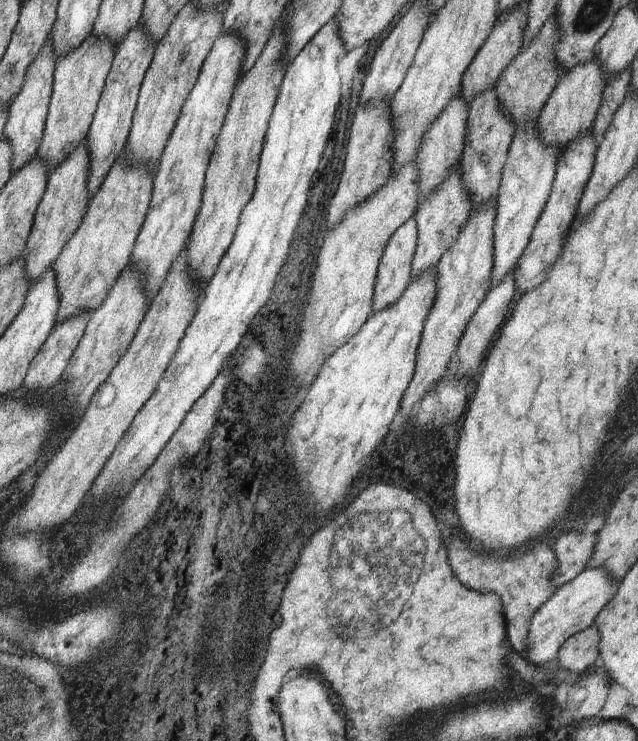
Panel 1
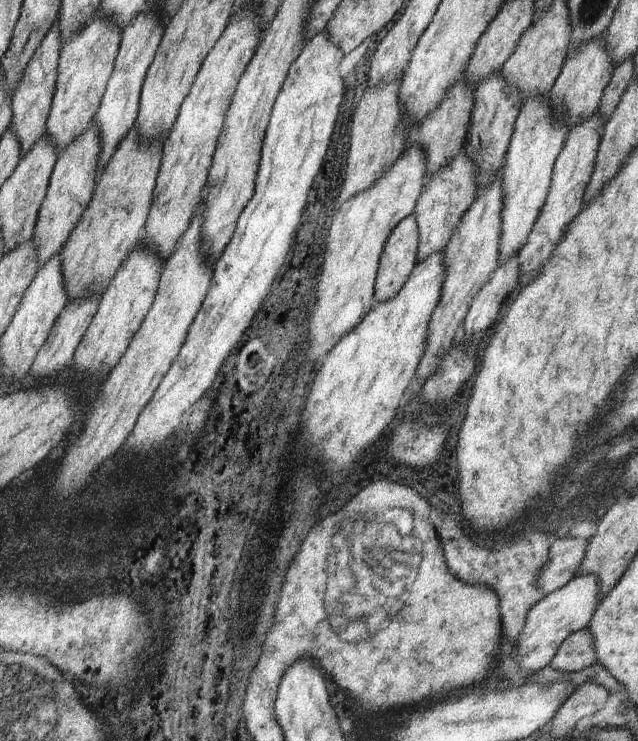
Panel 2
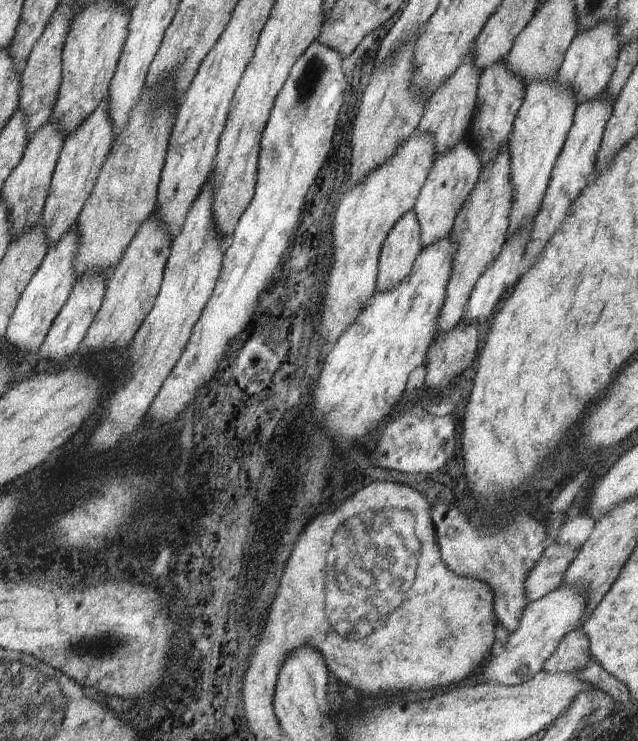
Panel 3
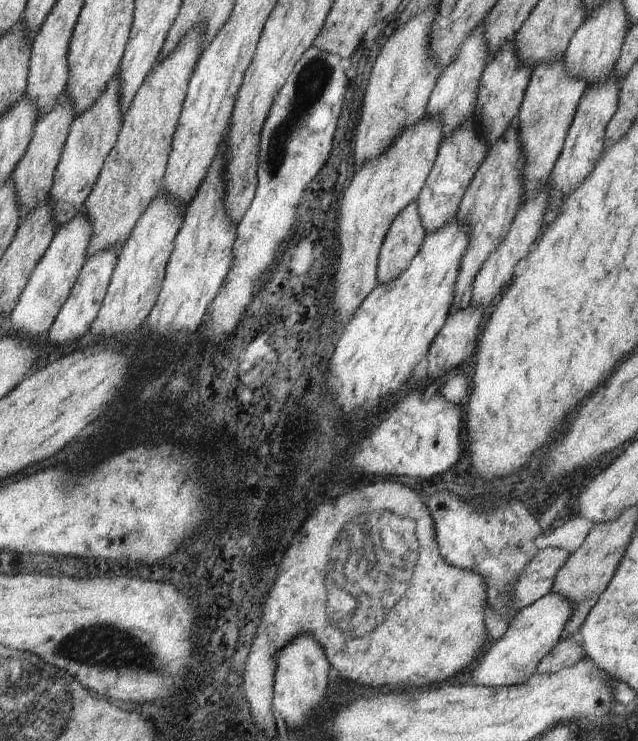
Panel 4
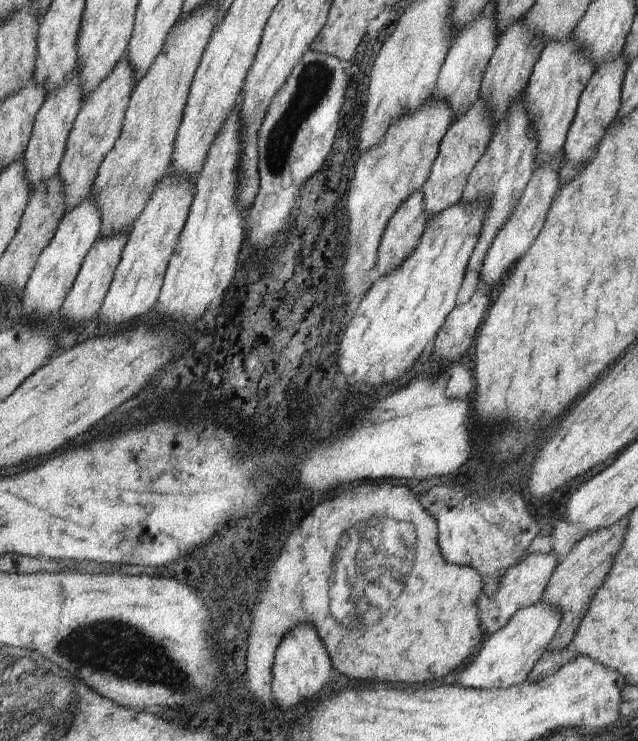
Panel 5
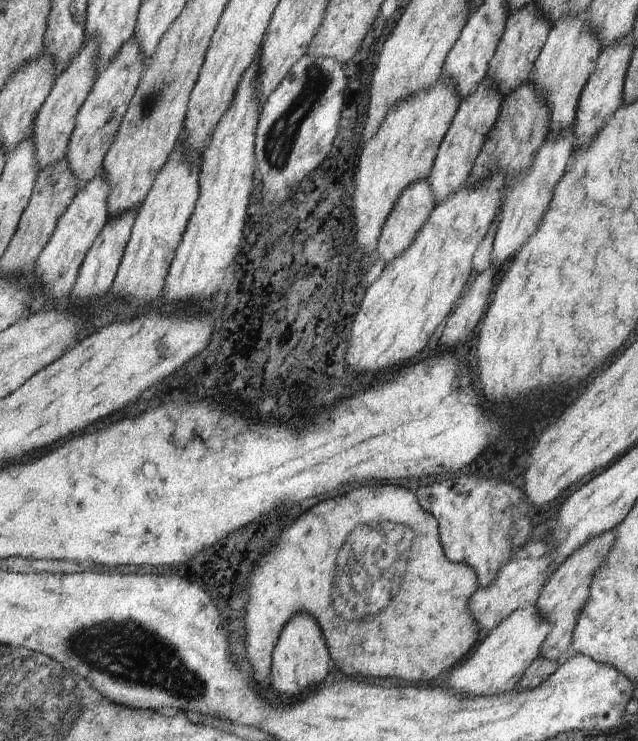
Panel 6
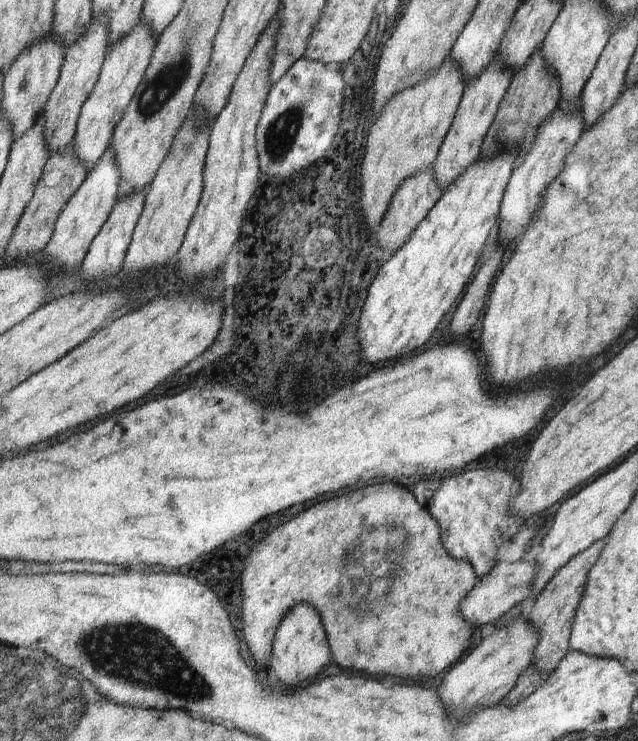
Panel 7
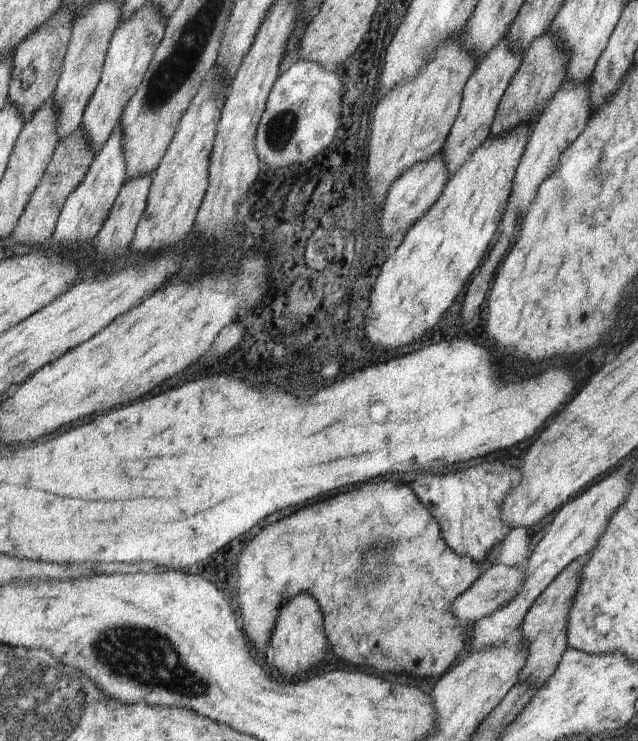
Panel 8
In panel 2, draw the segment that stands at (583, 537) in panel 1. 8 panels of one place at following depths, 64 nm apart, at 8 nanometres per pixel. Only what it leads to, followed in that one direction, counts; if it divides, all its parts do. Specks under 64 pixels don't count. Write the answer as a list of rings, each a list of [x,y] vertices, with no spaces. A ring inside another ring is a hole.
[[[559,538],[551,543],[550,561],[535,578],[535,586],[543,595],[561,588],[575,576],[575,568],[583,560],[585,546],[589,540],[585,538]]]

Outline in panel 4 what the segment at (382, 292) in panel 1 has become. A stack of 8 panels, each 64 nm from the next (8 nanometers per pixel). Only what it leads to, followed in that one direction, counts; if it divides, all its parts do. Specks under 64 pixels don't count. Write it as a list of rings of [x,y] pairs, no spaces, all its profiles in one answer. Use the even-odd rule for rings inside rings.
[[[413,202],[395,219],[382,244],[378,266],[378,284],[391,284],[418,257],[426,241],[426,227],[419,214],[419,204]]]

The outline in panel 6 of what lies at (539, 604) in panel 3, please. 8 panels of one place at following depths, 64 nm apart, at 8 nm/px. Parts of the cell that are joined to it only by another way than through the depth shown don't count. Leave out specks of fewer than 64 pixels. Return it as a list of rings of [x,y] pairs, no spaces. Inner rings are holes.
[[[534,605],[514,610],[503,624],[482,637],[473,654],[455,666],[455,670],[451,670],[447,688],[463,696],[499,696],[511,692],[529,664],[539,656],[551,629],[551,624]]]

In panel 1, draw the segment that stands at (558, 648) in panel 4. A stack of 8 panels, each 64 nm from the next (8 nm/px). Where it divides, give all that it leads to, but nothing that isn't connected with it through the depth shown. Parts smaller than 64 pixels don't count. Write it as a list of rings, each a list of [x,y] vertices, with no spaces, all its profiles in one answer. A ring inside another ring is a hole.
[[[595,624],[570,636],[557,651],[554,660],[562,670],[569,670],[575,675],[582,674],[590,666],[598,665],[599,632]]]

